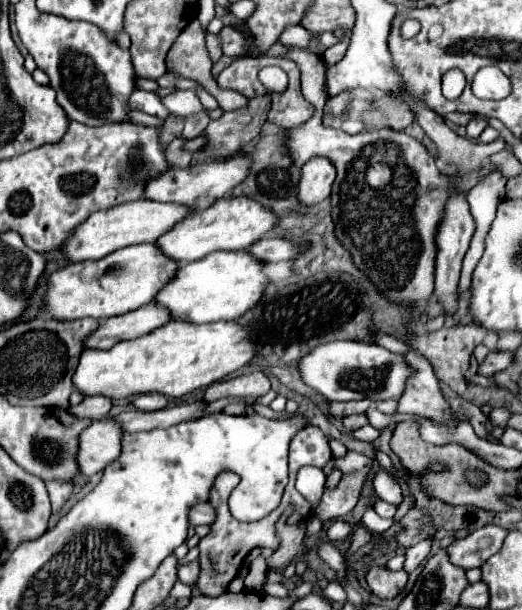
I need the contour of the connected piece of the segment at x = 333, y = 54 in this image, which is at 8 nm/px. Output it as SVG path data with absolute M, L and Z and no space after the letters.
M352 31L346 33L346 39L344 41L325 50L322 60L326 70L344 57L348 45L350 45L350 39L352 39Z

